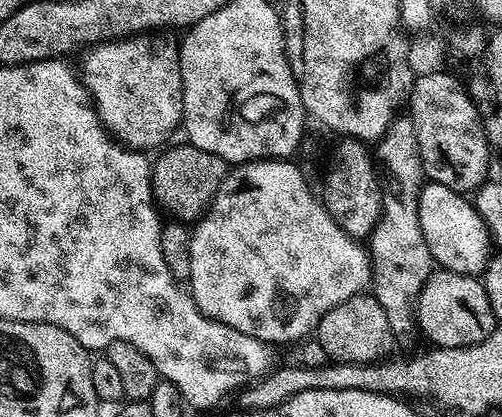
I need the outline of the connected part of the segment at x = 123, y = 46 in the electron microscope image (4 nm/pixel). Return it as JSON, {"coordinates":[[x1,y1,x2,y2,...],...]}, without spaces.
{"coordinates":[[148,40,111,41,94,45,84,54,83,80,97,106,97,114,110,134,134,151,150,151,164,146,170,140,168,137,172,135,173,128,182,124,178,58,160,53,145,41]]}

